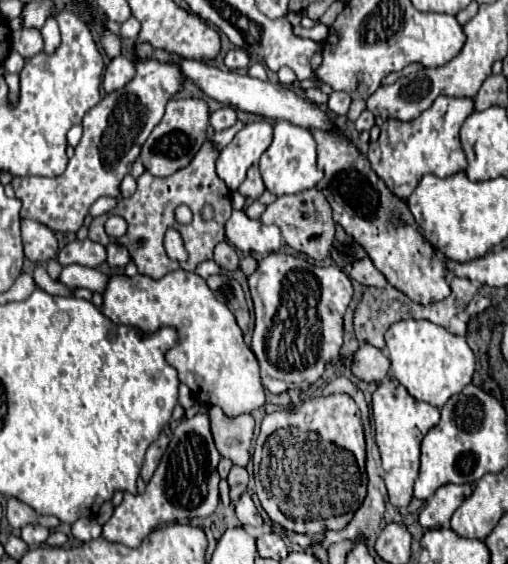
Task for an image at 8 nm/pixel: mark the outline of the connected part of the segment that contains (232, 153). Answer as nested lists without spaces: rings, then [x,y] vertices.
[[[262,120],[244,125],[242,131],[220,151],[216,159],[216,173],[228,185],[230,191],[236,191],[246,177],[246,171],[252,163],[272,143],[273,125]]]

